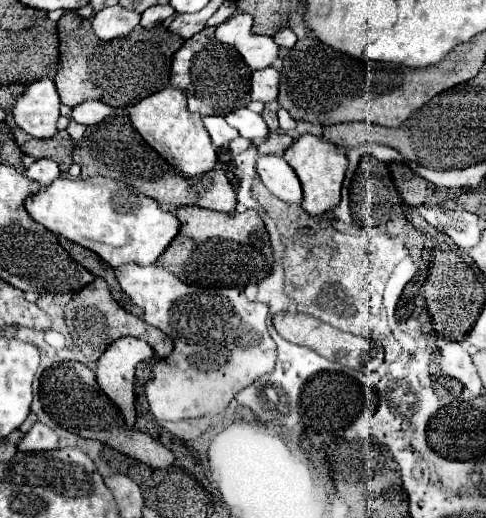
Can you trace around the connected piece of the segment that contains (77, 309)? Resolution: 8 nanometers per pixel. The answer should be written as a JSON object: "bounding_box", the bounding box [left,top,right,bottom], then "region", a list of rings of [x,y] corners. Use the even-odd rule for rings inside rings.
{"bounding_box":[65,277,173,363],"region":[[[95,277],[93,283],[85,285],[85,289],[77,291],[71,297],[71,301],[65,305],[65,323],[67,323],[67,329],[73,337],[73,341],[77,343],[77,347],[93,363],[103,355],[103,351],[109,347],[109,343],[113,343],[115,339],[123,337],[123,335],[133,335],[137,339],[145,339],[157,357],[167,357],[173,351],[173,343],[167,335],[161,337],[159,329],[155,329],[153,325],[145,323],[143,319],[127,313],[125,309],[121,309],[115,303],[115,299],[111,297],[111,293],[107,289],[107,283],[101,277]]]}

